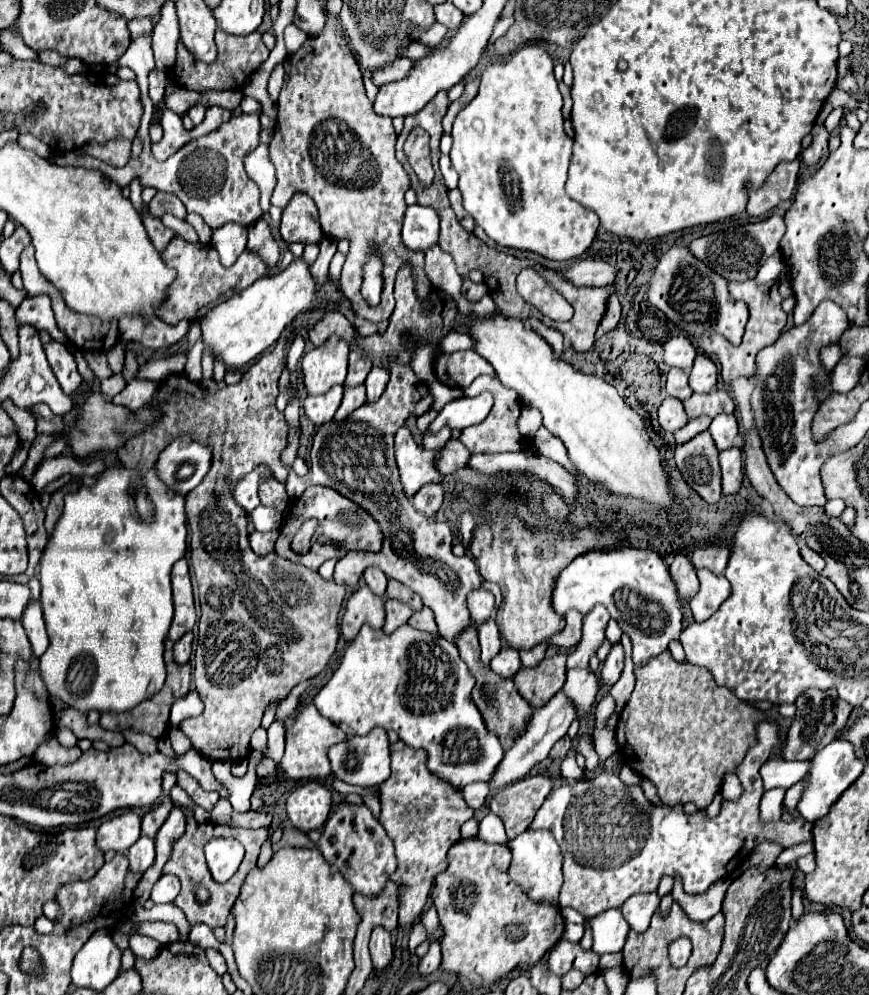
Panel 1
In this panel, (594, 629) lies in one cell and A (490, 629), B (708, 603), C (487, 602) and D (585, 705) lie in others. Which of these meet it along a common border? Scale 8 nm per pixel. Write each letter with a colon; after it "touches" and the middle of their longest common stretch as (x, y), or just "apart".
A: apart
B: apart
C: apart
D: touches (578, 667)

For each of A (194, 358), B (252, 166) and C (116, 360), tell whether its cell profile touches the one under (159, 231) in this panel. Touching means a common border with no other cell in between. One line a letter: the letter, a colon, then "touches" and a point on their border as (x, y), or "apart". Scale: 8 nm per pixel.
A: apart
B: apart
C: apart

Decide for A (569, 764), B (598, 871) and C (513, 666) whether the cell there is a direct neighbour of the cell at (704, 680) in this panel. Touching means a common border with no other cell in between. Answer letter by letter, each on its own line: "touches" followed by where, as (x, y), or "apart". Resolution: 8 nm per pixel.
A: apart
B: touches (751, 747)
C: apart

